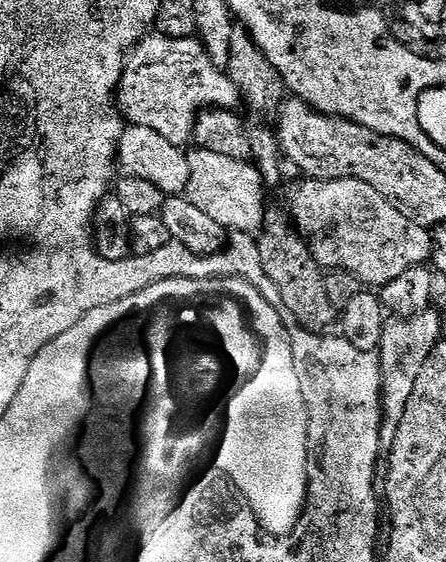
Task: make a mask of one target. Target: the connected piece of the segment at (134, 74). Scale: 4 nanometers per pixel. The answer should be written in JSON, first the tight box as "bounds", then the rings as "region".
{"bounds":[116,35,240,147],"region":[[[148,35],[126,58],[116,104],[129,124],[152,127],[152,131],[164,135],[168,143],[186,147],[191,144],[194,124],[203,109],[237,110],[240,94],[234,80],[212,63],[197,36],[172,39]]]}

